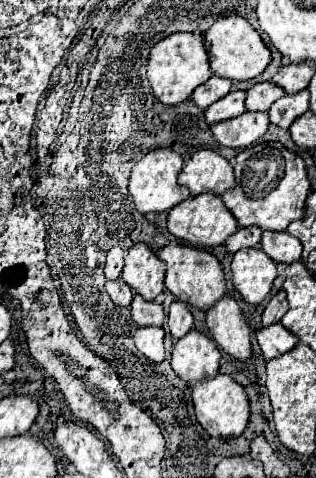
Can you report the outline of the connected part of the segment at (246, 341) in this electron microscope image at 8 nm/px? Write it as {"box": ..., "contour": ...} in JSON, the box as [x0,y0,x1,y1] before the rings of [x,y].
{"box":[206,297,252,359],"contour":[[[222,297],[214,307],[206,311],[206,325],[216,341],[228,355],[236,359],[248,359],[252,353],[250,327],[238,307],[238,301],[232,297]]]}

